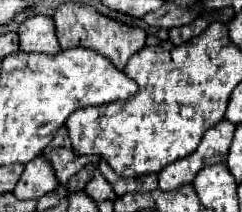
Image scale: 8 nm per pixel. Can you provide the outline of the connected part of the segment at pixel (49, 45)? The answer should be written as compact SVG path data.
M31 16L19 26L19 46L23 52L55 56L61 52L55 36L55 24L49 16Z

